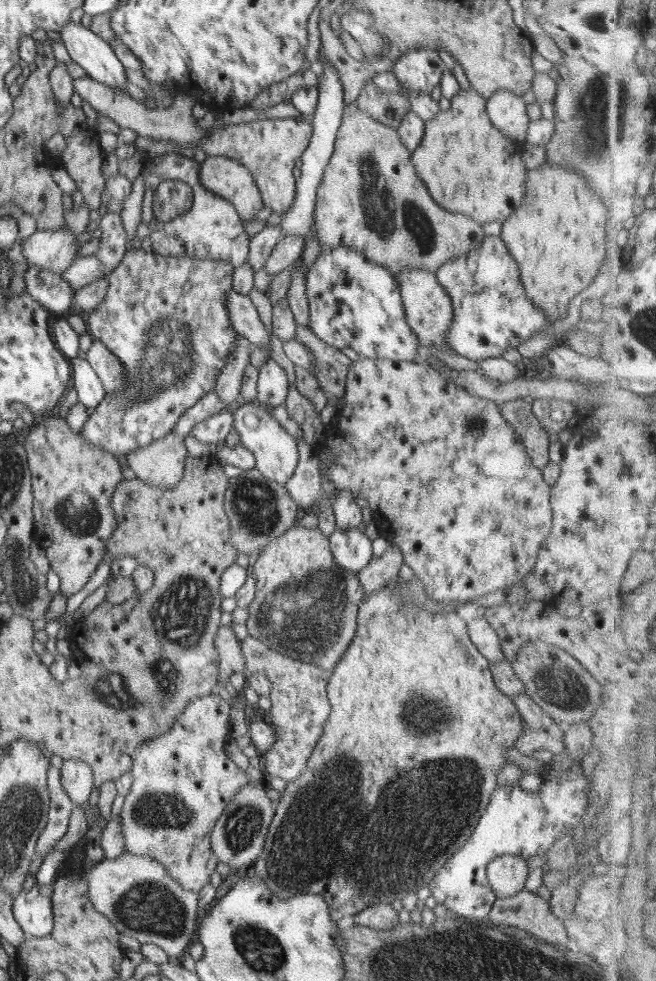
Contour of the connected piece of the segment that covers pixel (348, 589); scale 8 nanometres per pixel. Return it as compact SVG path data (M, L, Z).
M296 524L259 552L249 572L256 580L256 597L248 607L246 626L249 634L269 649L302 662L314 663L331 673L355 637L357 612L366 595L359 577L335 564L329 538L318 528L307 530Z

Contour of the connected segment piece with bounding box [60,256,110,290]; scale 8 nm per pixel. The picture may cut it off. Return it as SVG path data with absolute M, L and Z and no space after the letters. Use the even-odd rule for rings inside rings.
M88 256L78 257L60 276L70 283L69 287L78 290L91 282L107 278L109 273L96 256Z

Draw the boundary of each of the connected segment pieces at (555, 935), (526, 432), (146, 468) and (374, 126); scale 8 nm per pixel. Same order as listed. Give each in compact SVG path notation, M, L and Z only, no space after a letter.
M526 889L519 891L514 896L497 898L493 902L493 907L486 921L505 927L507 930L524 932L530 936L534 934L534 938L538 936L542 942L548 942L554 948L558 948L558 946L566 948L568 946L569 939L563 923L564 920L552 913L548 901L536 893L528 892Z
M514 399L501 404L500 409L524 443L532 465L540 470L544 469L549 462L549 433L538 422L530 401Z
M170 432L159 438L157 441L138 448L136 451L126 455L128 468L136 474L137 478L153 487L160 487L170 490L182 481L185 474L186 458L188 451L184 444L184 436Z
M356 102L344 104L342 119L337 132L335 147L330 157L329 163L326 165L322 180L317 188L314 221L317 230L317 238L328 244L331 249L342 247L345 249L354 249L359 251L366 259L382 265L390 271L390 274L396 278L397 274L401 274L403 270L420 269L435 273L437 269L445 262L454 259L456 256L470 252L484 240L483 225L478 224L474 219L462 213L451 213L443 209L432 197L426 188L422 179L416 174L413 162L411 161L411 152L404 146L400 140L397 129L382 125L382 122L374 121L374 118L368 117L363 111L358 109Z

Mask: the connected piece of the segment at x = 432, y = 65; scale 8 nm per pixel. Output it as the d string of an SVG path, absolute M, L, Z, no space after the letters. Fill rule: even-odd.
M410 50L395 62L392 72L399 81L403 82L404 94L431 92L440 84L444 62L437 50Z

